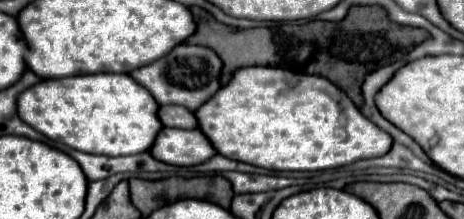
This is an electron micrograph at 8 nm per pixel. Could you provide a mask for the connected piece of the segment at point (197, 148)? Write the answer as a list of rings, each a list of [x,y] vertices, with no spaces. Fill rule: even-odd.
[[[163,127],[151,147],[151,153],[163,163],[191,167],[203,163],[205,159],[211,159],[217,151],[199,129],[185,131]]]

